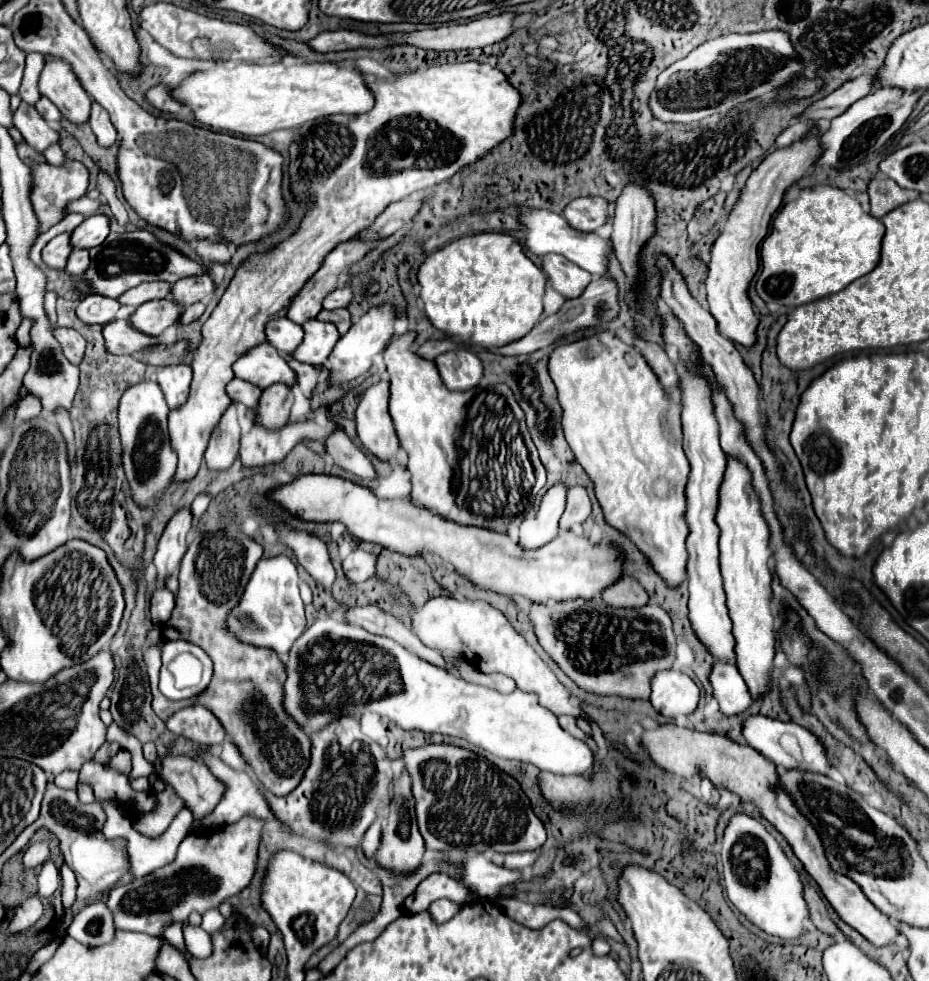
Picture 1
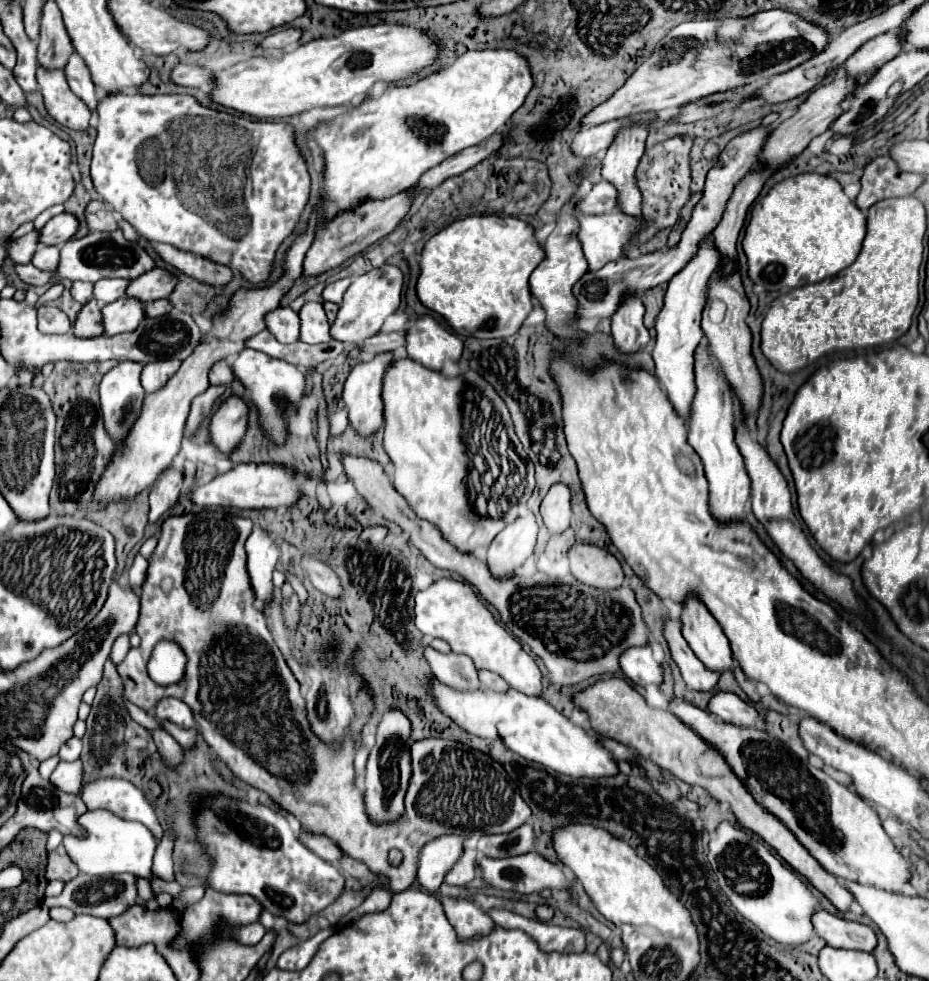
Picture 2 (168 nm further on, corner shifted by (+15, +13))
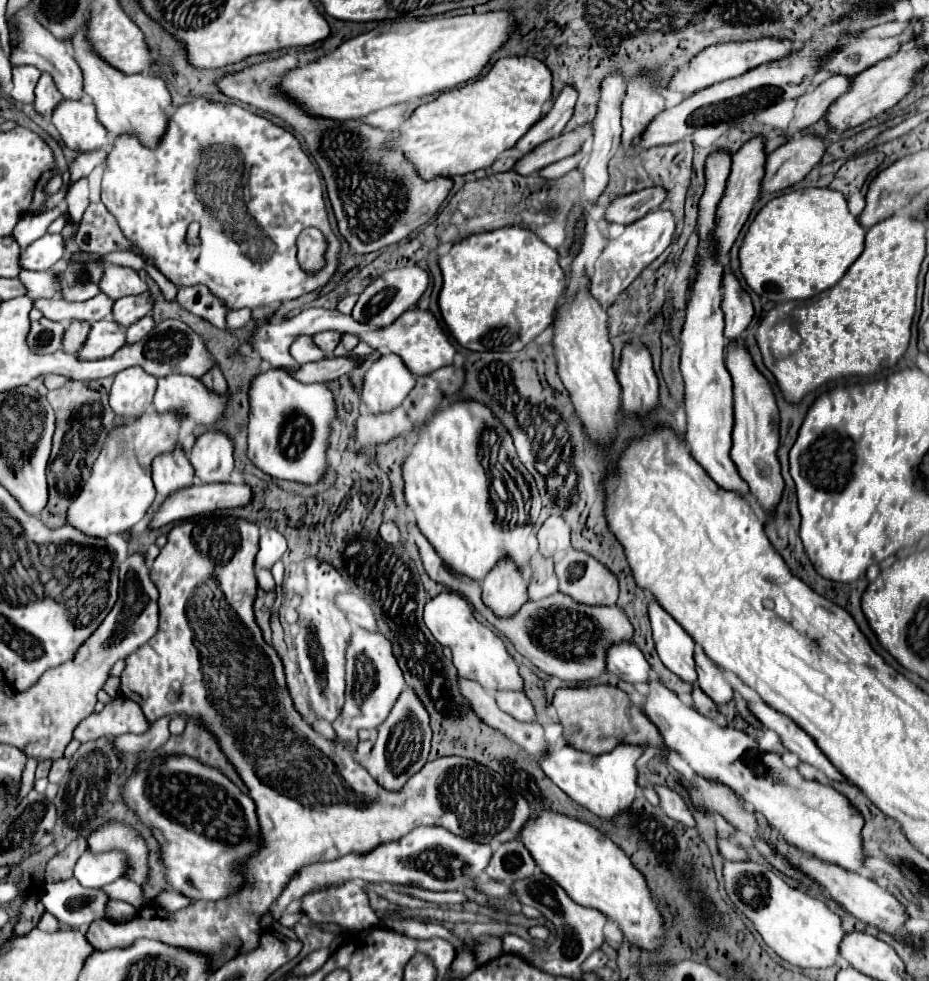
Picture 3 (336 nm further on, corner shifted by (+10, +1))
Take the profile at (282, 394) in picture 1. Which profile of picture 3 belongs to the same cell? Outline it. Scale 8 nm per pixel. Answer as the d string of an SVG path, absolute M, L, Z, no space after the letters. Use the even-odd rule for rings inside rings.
M216 430L198 436L188 458L200 482L228 482L234 470L232 440Z

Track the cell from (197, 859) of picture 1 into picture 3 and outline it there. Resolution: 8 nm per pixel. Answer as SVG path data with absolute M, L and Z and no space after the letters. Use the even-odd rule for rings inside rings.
M60 880L44 886L42 904L46 912L54 914L62 926L80 928L104 918L108 896L96 888L84 888L78 880Z

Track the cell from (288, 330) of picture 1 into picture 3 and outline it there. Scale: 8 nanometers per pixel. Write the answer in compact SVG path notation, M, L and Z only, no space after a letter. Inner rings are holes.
M298 338L298 342L294 342L290 346L290 354L298 364L306 364L306 362L318 362L324 360L324 352L312 342L312 338Z

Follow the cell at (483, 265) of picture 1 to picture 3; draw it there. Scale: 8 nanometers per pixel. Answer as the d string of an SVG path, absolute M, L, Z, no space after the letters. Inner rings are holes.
M506 226L492 232L472 234L456 242L448 254L440 256L444 286L438 296L442 318L456 338L468 350L502 350L518 352L532 342L544 328L554 322L556 308L566 288L564 270L558 264L558 252L544 244L532 230L524 226Z

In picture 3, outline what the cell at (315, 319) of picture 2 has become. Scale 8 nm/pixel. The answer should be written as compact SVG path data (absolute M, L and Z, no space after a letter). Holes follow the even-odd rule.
M322 332L322 334L316 334L312 340L314 340L314 344L316 344L320 350L332 352L332 350L338 346L340 338L342 338L340 332Z

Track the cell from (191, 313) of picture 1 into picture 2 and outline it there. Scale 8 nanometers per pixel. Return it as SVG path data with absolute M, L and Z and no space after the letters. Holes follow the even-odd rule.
M155 300L151 302L151 306L147 304L147 316L161 316L167 314L169 310L173 310L173 304L169 300Z

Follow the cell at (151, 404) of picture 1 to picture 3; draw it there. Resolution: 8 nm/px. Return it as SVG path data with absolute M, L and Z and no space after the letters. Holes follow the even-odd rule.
M130 366L114 376L110 390L110 406L116 414L138 418L152 404L156 392L156 378L146 374L140 366Z

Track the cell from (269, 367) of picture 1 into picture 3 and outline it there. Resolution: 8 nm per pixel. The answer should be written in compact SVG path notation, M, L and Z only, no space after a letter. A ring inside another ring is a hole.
M266 370L258 374L250 388L250 424L248 424L248 458L252 464L264 474L280 480L302 482L302 484L318 484L328 468L328 440L332 422L338 418L336 400L326 384L306 384L294 382L286 372Z

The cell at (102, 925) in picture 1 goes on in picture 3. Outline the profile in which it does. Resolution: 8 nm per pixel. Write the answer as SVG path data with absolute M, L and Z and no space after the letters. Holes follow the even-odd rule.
M42 914L42 918L38 920L36 928L44 930L44 932L54 932L54 930L58 930L60 926L58 926L58 920L56 920L52 914Z

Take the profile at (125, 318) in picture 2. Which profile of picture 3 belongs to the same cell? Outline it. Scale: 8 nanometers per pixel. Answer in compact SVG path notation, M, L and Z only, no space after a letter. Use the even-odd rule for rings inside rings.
M110 320L94 322L86 342L76 354L78 360L108 358L110 354L114 354L114 350L120 350L124 346L124 332L126 328L118 326L116 322L110 322Z

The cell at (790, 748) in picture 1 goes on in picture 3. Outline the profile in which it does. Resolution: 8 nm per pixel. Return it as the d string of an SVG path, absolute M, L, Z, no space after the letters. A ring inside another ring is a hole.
M694 686L694 690L692 690L692 700L694 700L694 708L702 716L712 718L714 714L718 714L718 708L710 702L710 698L706 698L706 694L702 694L702 690L698 690L698 686Z

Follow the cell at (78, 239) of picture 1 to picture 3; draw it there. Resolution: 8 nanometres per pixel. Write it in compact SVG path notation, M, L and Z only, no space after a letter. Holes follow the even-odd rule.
M44 234L42 238L38 238L28 248L22 250L20 268L44 272L62 258L62 252L64 252L62 236L60 234Z

